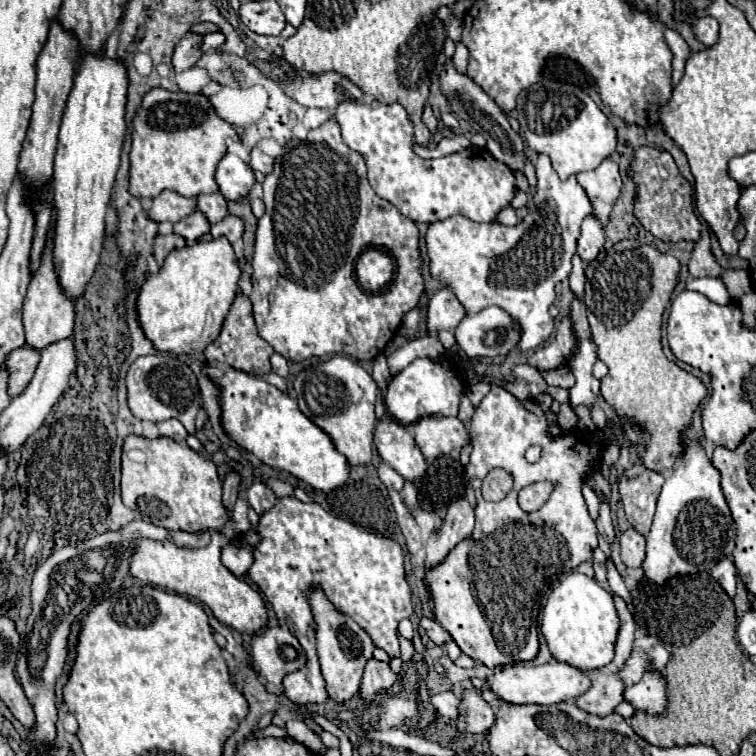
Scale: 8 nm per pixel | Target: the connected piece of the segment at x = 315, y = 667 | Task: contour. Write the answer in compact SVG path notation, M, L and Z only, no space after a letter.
M292 497L278 499L274 509L262 515L258 533L262 535L262 543L256 545L254 563L248 571L248 577L258 585L258 589L272 603L280 625L288 627L290 632L295 635L307 658L306 667L302 667L294 673L288 673L282 681L284 693L288 695L288 699L292 699L294 703L300 703L300 705L324 703L328 699L326 681L324 681L324 677L318 677L322 673L316 652L314 630L316 625L312 623L312 613L310 613L308 601L304 599L304 591L312 583L320 583L324 587L324 593L328 595L328 599L332 603L336 603L336 607L340 607L340 611L350 615L372 637L372 641L378 647L382 647L390 657L400 655L396 627L398 627L400 619L412 615L412 603L410 603L410 585L408 585L406 573L404 573L404 553L402 553L402 547L394 539L368 533L368 531L352 525L350 521L344 521L344 519L338 519L338 517L326 513L318 503L302 503Z

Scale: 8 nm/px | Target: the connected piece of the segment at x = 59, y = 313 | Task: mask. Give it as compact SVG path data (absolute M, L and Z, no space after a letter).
M52 209L52 221L50 229L46 235L46 245L40 257L38 269L32 273L32 281L28 285L28 295L24 299L24 331L26 331L26 341L42 351L48 343L54 343L56 339L64 339L72 333L74 327L74 301L64 293L62 285L58 283L56 267L54 267L54 229L56 229L56 209Z

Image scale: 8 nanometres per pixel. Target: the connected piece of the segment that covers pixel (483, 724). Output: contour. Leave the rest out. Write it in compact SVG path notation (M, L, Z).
M470 687L464 689L464 695L460 699L456 727L460 733L486 733L494 723L494 711L492 707L482 699L478 689Z

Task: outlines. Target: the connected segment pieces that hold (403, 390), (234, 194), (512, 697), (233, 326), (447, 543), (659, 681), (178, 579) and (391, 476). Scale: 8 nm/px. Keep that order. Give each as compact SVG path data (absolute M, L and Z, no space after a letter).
M414 359L406 369L394 375L392 381L388 383L386 407L388 407L388 413L400 425L412 425L422 417L434 417L434 415L456 417L462 393L464 393L462 381L458 383L456 375L450 369L446 369L440 361Z
M226 153L218 163L216 181L226 201L242 201L256 183L254 171L240 157Z
M552 659L546 665L524 665L524 663L514 663L506 667L498 667L494 675L488 677L490 689L504 701L516 703L516 705L526 705L526 703L538 703L538 705L554 705L560 701L574 701L578 695L586 693L590 689L590 677L586 671L580 671L568 663Z
M238 293L230 307L230 313L226 315L226 321L224 321L224 327L222 327L218 339L214 343L210 343L204 351L206 361L228 365L228 367L244 371L244 373L266 375L266 373L270 373L270 355L272 353L274 353L274 349L258 335L254 315L252 315L252 303Z
M458 499L448 507L442 527L426 543L426 567L434 569L446 555L464 539L472 535L474 529L474 509L466 499Z
M650 669L642 675L640 683L630 685L624 689L624 701L632 703L634 709L644 711L648 715L660 715L666 711L668 707L668 685L666 685L666 677L656 671Z
M238 499L232 513L230 529L224 529L222 533L212 533L212 541L204 549L182 549L170 543L168 539L166 541L142 539L138 543L136 555L132 555L130 573L140 581L146 581L150 585L174 591L178 595L184 595L208 605L214 617L226 627L232 627L248 635L258 633L262 627L268 625L268 611L260 591L254 589L248 581L236 577L220 561L220 549L224 547L224 543L228 543L240 531L250 531L250 521L246 517L246 511L248 511L246 501Z
M382 463L382 465L378 467L378 477L382 479L382 483L384 483L388 489L400 491L400 489L404 487L404 479L402 479L390 465L386 465L386 463Z

